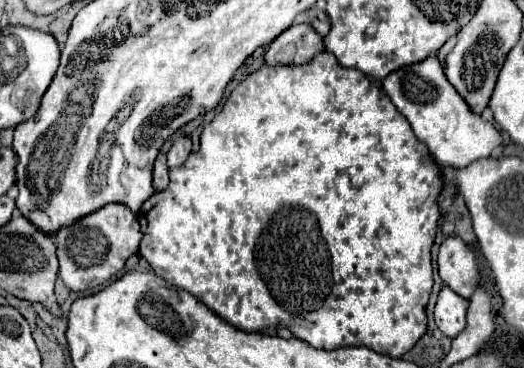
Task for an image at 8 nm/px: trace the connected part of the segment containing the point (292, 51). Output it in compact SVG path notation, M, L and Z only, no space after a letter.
M299 23L283 31L265 51L267 65L305 65L325 51L323 37L309 25Z

